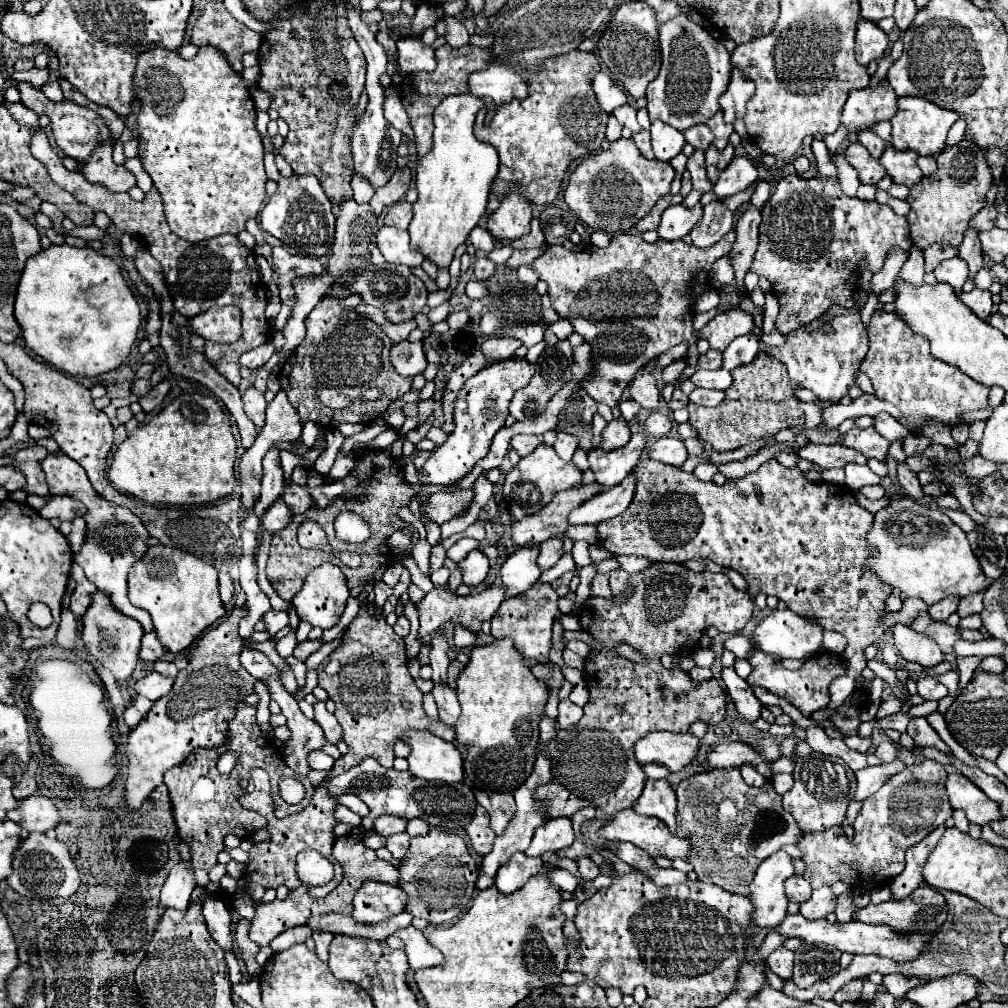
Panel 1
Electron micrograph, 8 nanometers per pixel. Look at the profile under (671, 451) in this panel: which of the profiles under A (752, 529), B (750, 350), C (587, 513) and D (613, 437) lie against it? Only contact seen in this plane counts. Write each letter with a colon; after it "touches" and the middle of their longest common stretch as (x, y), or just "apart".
A: touches (662, 462)
B: apart
C: apart
D: apart

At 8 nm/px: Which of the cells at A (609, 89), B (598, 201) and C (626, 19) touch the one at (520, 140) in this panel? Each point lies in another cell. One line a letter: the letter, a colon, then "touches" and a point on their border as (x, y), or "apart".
A: touches (595, 94)
B: touches (592, 153)
C: touches (599, 60)

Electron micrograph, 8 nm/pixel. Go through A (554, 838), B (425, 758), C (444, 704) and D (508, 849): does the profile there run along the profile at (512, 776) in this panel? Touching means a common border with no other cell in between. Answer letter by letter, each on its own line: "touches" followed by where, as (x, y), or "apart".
A: apart
B: touches (463, 769)
C: touches (459, 707)
D: touches (535, 755)

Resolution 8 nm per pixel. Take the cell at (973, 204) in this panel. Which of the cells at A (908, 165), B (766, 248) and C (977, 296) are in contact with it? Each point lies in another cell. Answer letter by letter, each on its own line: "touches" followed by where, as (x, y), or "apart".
A: touches (918, 183)
B: touches (907, 225)
C: apart

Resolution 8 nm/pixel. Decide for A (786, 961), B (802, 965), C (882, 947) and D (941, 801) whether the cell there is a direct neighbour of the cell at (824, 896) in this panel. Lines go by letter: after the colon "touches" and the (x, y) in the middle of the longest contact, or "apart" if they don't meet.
A: apart
B: apart
C: touches (810, 919)
D: touches (821, 886)

